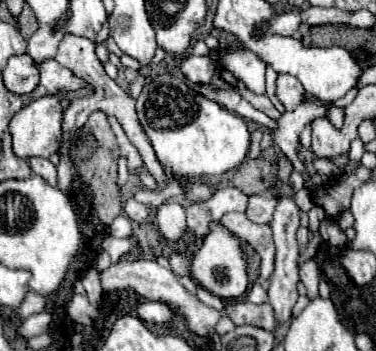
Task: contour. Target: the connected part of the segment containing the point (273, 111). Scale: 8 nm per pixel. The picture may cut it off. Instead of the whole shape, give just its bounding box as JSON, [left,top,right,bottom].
[235,86,279,120]

